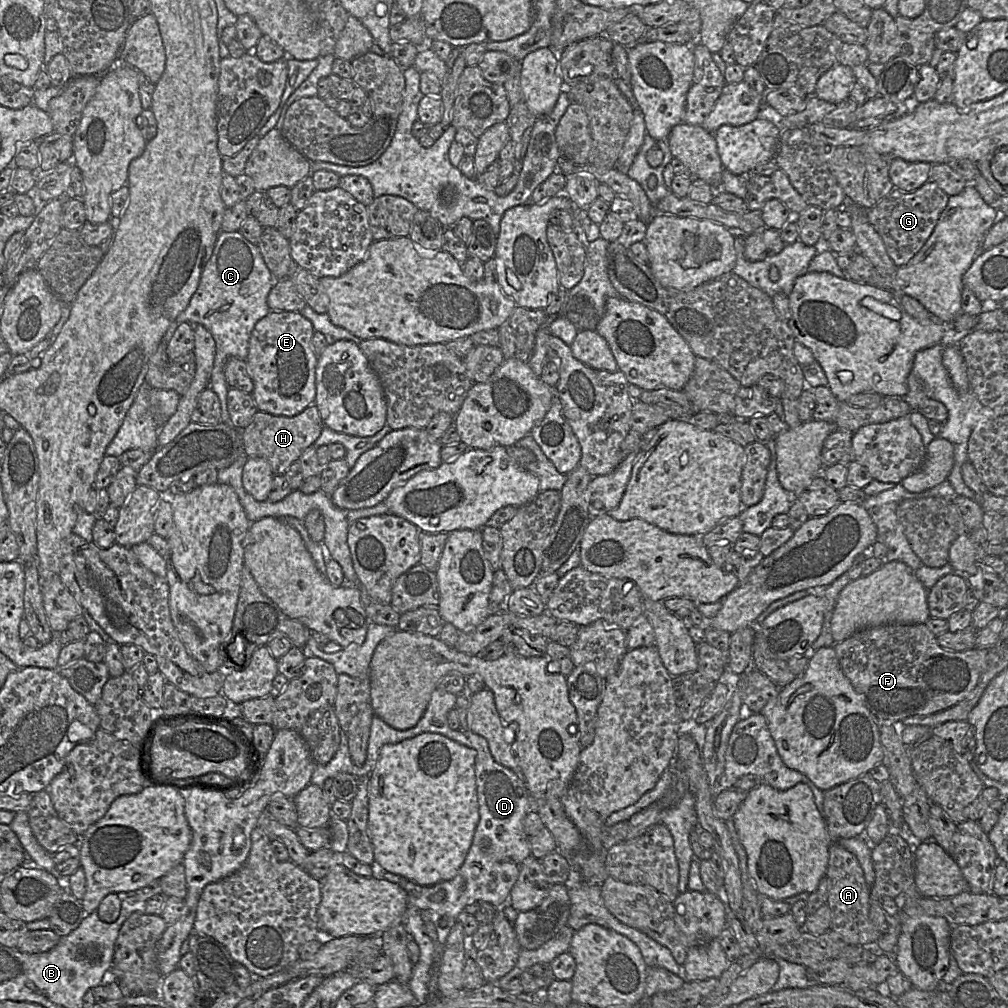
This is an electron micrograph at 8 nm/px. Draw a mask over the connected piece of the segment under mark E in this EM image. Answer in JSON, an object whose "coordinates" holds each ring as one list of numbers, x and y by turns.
{"coordinates":[[270,311,256,323,249,340,247,365,258,410,293,417,315,403,318,355,312,344,314,333,312,322,298,311]]}

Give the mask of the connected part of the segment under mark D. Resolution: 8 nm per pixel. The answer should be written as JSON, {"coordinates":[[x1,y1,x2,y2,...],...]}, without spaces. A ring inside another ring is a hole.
{"coordinates":[[436,688,429,704,417,723,408,730,396,730,374,715,371,723,368,741,367,758,362,766,356,766,350,757,347,733,340,728,340,745,331,759,325,765,316,765,312,774,311,784,323,787,326,779,333,778,339,772,353,776,364,777,371,774,379,758,380,750,385,744,396,744,422,733,441,734,457,743,476,750,475,778,479,808,479,823,476,827,472,845,458,874,451,880,432,886,422,886,400,875,382,872,382,878,396,883,407,893,407,909,403,918,403,925,410,939,414,940,420,950,417,963,413,964,412,975,408,983,417,1004,424,1004,429,996,428,983,431,977,431,967,434,962,434,945,432,939,425,933,425,924,432,922,437,931,437,941,444,945,454,926,464,913,466,905,474,902,488,902,496,908,501,908,510,901,510,892,516,883,521,865,531,856,529,837,525,834,523,822,531,809,531,797,521,776,495,761,487,740,471,731,452,730,448,725,448,713,455,709,458,695],[443,891,445,897,441,902,432,902,430,896],[447,917,448,924,440,927,439,921]]}

